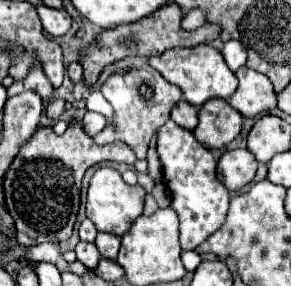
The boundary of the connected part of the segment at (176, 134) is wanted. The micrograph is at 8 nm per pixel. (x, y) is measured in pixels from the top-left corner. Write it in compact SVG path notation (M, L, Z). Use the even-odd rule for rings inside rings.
M171 119L163 125L157 139L157 153L163 163L163 179L171 193L171 207L177 211L181 227L181 249L189 251L203 243L213 231L217 231L229 209L229 191L215 175L215 159L207 147L203 147L191 131L179 127Z

